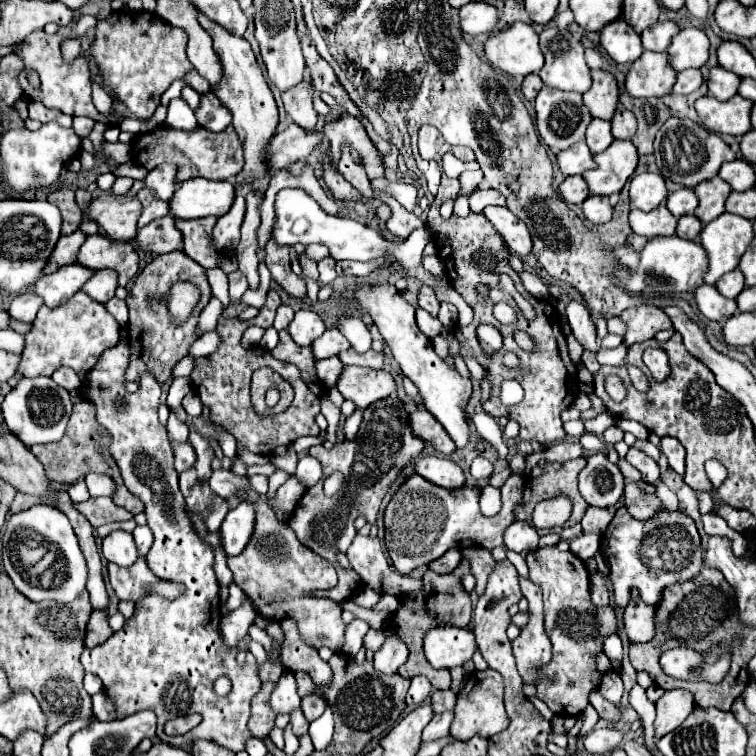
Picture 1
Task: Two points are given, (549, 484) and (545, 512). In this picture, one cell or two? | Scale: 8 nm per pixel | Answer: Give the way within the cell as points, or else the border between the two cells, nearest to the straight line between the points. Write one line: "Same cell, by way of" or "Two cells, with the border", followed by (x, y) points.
Two cells, with the border (531, 523), (533, 510), (538, 503), (564, 496), (569, 497), (573, 505), (570, 518), (565, 526)

